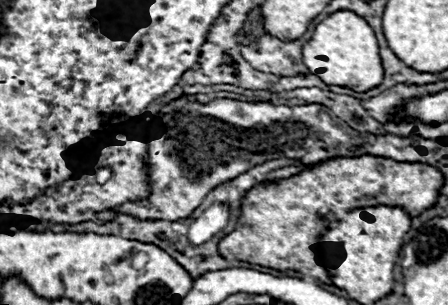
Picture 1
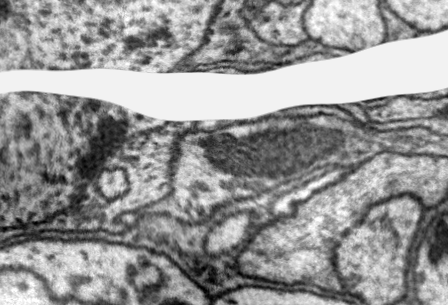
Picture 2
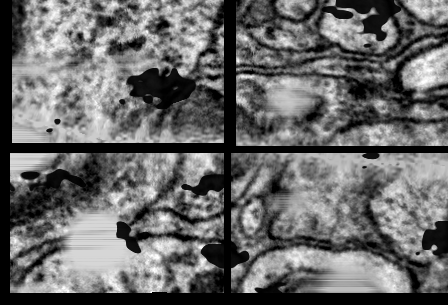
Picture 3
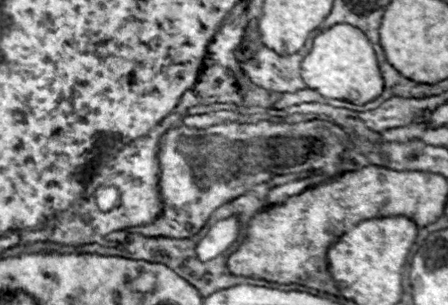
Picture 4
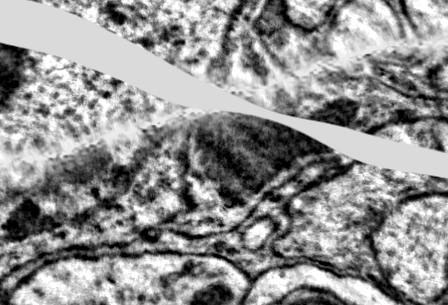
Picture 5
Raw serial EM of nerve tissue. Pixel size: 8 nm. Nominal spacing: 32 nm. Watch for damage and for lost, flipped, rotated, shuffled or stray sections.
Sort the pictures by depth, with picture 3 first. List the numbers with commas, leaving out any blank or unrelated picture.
3, 5, 1, 4, 2

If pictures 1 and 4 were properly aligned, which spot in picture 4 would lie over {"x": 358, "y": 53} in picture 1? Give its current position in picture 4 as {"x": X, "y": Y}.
{"x": 356, "y": 66}

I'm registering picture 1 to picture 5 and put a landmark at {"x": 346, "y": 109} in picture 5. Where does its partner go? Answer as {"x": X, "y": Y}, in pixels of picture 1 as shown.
{"x": 296, "y": 132}

